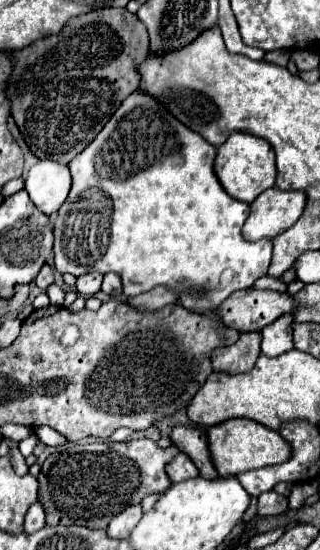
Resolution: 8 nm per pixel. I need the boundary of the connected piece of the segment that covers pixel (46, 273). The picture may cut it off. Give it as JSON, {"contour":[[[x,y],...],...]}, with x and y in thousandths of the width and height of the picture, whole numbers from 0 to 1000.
{"contour":[[[134,482],[134,485],[128,485],[128,493],[122,493],[116,504],[109,504],[109,515],[116,515],[116,522],[122,522],[128,529],[147,529],[147,522],[166,515],[166,493],[159,493],[153,482]]]}

